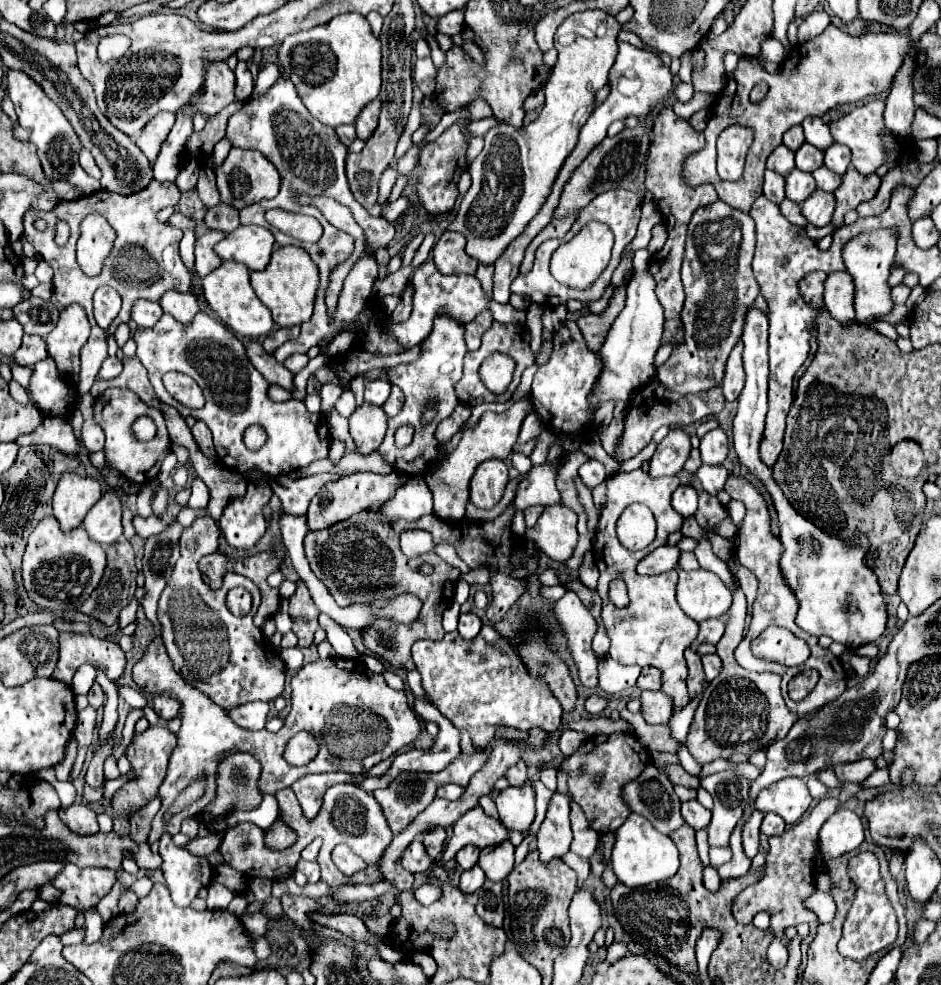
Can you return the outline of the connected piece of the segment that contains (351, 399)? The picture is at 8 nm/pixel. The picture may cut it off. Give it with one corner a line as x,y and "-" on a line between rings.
347,389
341,398
339,398
339,402
335,404
335,408
337,408
337,412
341,414
341,416
349,416
353,410
355,410
355,396
351,389

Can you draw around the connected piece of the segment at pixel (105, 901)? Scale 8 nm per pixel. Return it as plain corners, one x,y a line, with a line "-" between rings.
117,880
117,882
113,884
111,892
99,900
97,912
103,916
103,920
113,918
113,916
117,914
117,900
119,900
119,896
121,896
121,890
123,890
123,884

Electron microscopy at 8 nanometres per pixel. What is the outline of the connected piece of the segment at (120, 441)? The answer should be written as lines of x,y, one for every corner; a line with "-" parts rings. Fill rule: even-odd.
109,388
103,396
99,396
95,400
93,420
95,420
95,424
99,424
103,428
105,436
107,436
105,456
107,456
107,462
109,462
111,468
119,470
125,478
129,478
133,482
147,482
149,478
151,480
157,478
157,474
161,470
161,462
165,460
165,456
171,450
171,440
169,440
169,434
167,434
167,428
165,428
165,420
163,420
163,414
157,408
147,406
145,402
139,400
139,396
135,396
129,390
-
139,416
149,416
157,426
157,434
149,442
137,442
133,432
131,432
131,424

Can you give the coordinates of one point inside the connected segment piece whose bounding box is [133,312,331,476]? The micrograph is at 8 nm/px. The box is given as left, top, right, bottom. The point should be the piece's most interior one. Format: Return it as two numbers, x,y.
235,393

